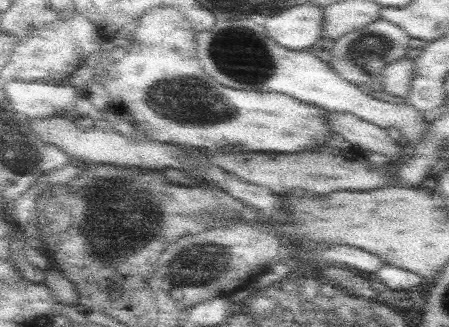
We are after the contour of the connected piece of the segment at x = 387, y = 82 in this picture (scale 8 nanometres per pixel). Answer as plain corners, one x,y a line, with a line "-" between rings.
407,55
403,56
382,71
380,84
390,96
406,99
412,86
414,71
415,60

